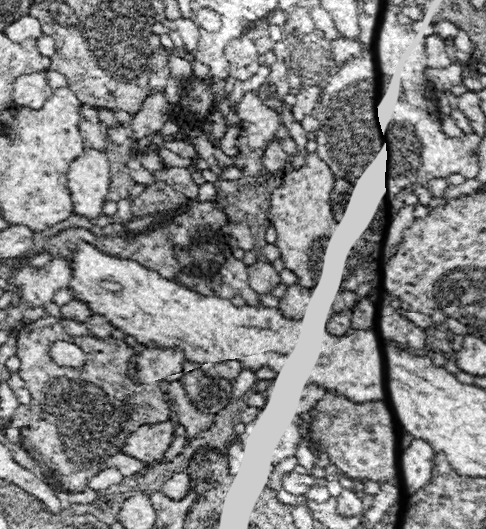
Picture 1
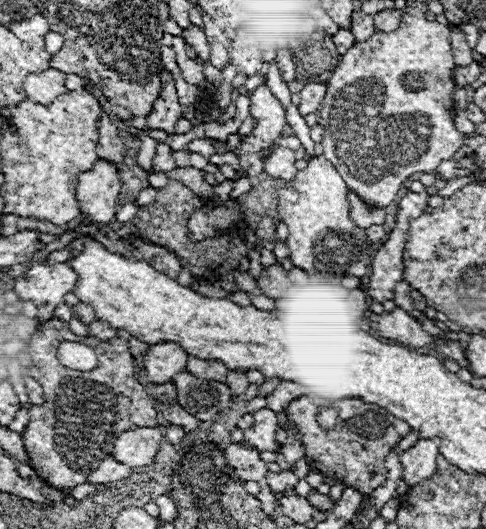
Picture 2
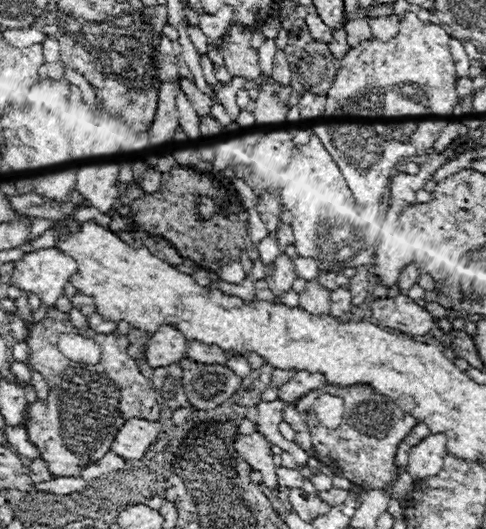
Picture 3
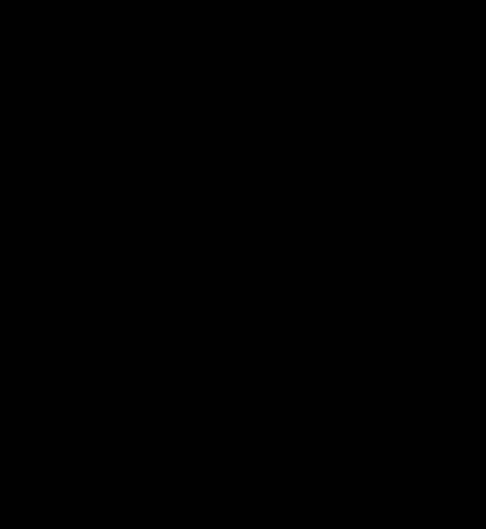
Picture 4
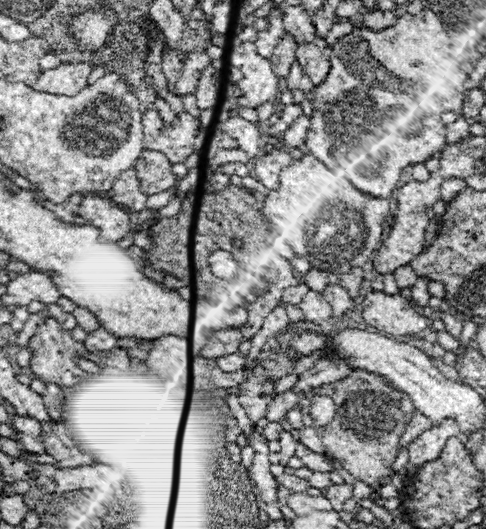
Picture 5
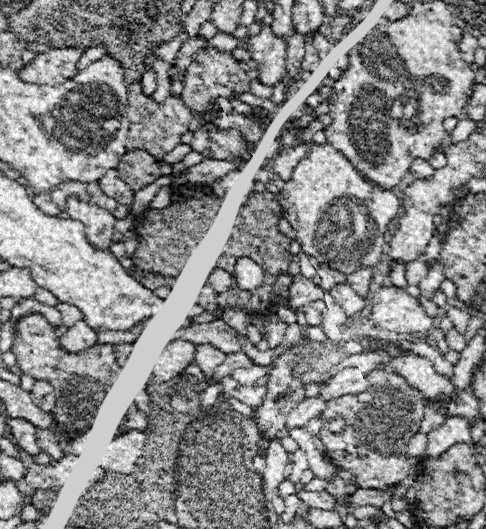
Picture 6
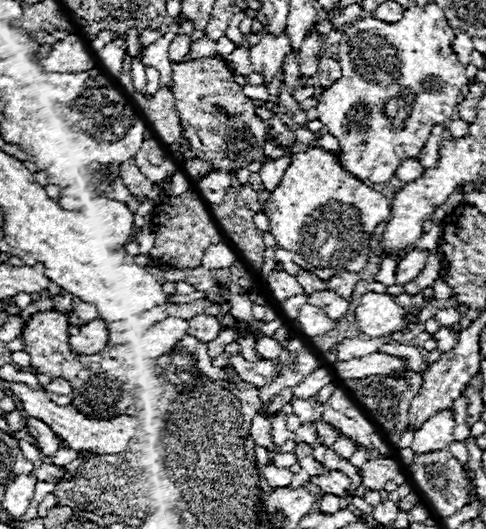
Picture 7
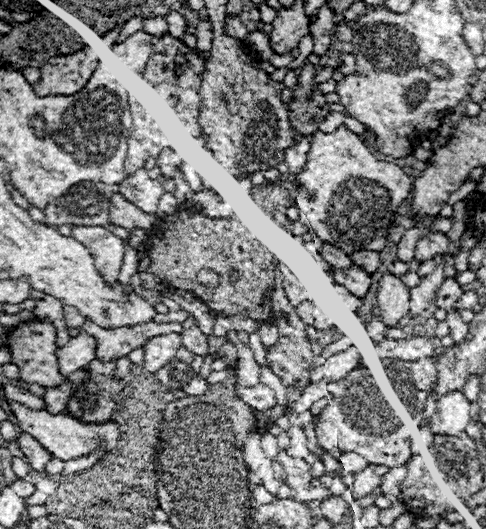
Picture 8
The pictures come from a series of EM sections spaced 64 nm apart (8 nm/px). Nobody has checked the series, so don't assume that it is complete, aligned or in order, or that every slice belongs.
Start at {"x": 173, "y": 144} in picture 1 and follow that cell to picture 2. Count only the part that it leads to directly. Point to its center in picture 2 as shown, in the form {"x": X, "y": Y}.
{"x": 206, "y": 147}

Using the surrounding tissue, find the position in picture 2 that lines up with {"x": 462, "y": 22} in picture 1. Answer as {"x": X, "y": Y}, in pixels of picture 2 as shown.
{"x": 484, "y": 17}

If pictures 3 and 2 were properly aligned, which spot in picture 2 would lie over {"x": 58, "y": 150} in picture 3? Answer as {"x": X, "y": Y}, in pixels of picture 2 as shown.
{"x": 49, "y": 131}

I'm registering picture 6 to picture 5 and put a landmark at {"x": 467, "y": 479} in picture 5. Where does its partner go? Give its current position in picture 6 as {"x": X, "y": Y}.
{"x": 473, "y": 482}

